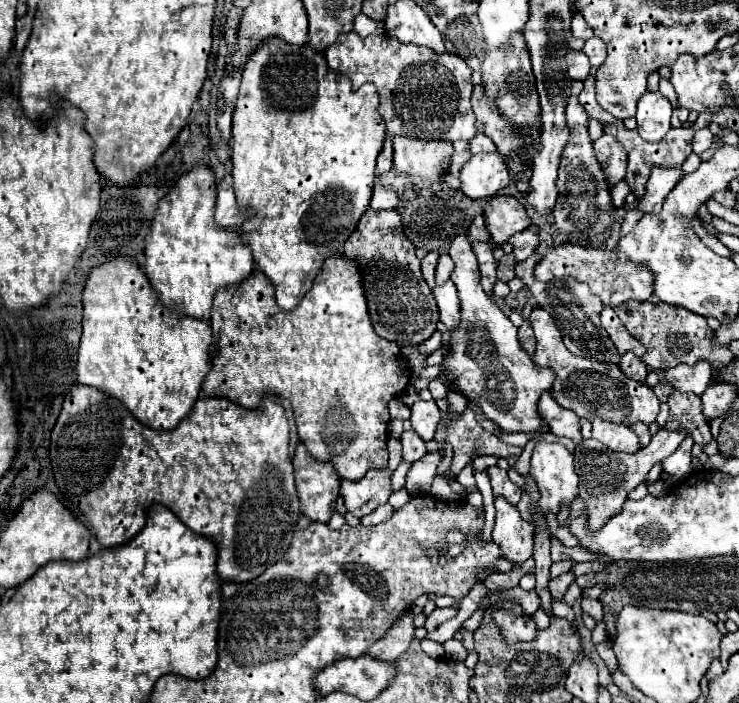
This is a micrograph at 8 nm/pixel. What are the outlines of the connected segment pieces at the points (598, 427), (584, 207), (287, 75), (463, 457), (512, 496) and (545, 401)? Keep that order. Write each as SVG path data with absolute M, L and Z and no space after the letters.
M603 419L593 421L593 439L601 441L605 447L623 453L637 453L641 449L639 439L625 425L615 425Z
M581 81L571 83L571 97L567 103L567 125L571 129L571 135L559 165L559 177L557 177L559 197L553 209L553 217L555 217L555 227L559 233L587 239L587 237L611 233L615 227L613 221L617 211L611 205L611 191L609 191L607 179L593 153L593 141L587 133L587 113L577 101L581 89L583 89Z
M271 37L271 41L263 41L255 53L247 59L243 67L243 79L241 79L241 89L239 97L235 101L235 111L233 111L233 131L231 131L231 163L233 163L233 189L239 199L241 209L251 209L253 217L243 223L241 237L251 245L255 265L267 273L271 283L277 289L277 303L281 309L291 311L297 307L297 303L303 299L303 295L311 289L313 279L317 277L323 261L331 253L341 253L345 239L355 231L359 217L365 213L371 201L373 193L373 181L375 181L375 159L379 155L379 149L383 149L383 139L385 139L385 125L383 119L379 117L379 93L375 93L375 85L367 83L361 85L357 91L351 89L351 81L335 71L327 69L327 61L323 53L315 53L309 45L289 45L285 41L279 41L279 37Z
M471 407L459 419L455 419L455 423L449 423L447 427L439 425L435 441L449 443L453 447L451 471L445 473L447 479L457 479L459 471L475 457L483 455L496 455L500 458L519 457L523 451L523 447L506 444L493 433L485 431L477 423L475 411Z
M489 467L487 475L491 479L491 487L493 487L493 495L495 497L505 497L511 505L517 505L521 499L521 489L511 483L507 471L499 469L499 467Z
M549 391L543 393L543 397L539 399L539 413L555 435L569 437L575 441L575 445L579 445L583 441L579 417L575 413L571 413L569 409L563 409L561 405L557 405Z

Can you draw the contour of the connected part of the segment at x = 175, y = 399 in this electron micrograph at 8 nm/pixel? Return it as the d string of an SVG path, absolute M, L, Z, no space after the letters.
M117 257L91 269L83 289L83 335L77 351L77 381L117 397L143 425L155 431L171 431L189 415L201 393L203 379L211 371L211 345L211 325L167 309L131 257Z

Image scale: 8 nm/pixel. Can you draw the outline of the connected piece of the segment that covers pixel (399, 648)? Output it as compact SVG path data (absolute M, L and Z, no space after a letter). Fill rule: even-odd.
M403 615L379 641L375 641L375 645L371 645L365 655L379 657L379 661L395 661L395 657L409 649L409 643L413 641L413 631L413 617Z

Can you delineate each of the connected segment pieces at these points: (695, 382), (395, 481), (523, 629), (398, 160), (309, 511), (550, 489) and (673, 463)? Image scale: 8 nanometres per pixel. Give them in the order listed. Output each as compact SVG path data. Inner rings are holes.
M699 361L693 367L681 363L663 373L665 381L671 387L675 387L681 393L695 393L695 395L701 395L707 389L707 385L711 383L711 375L713 375L713 367L707 361Z
M402 461L391 476L391 488L397 491L405 486L406 475L411 467L410 463Z
M505 609L493 611L493 621L499 627L501 635L507 643L515 641L533 641L537 633L537 625L529 615L515 615Z
M411 137L393 139L393 165L401 173L419 175L423 179L443 177L443 167L449 165L453 155L451 141L419 141Z
M299 443L295 457L295 481L301 501L301 515L311 521L327 523L333 515L335 501L339 497L341 477L335 473L331 463L315 461L303 443Z
M539 441L533 449L531 457L531 477L537 481L539 487L539 509L541 513L559 513L563 505L571 505L577 497L577 473L573 471L573 455L561 443L545 443Z
M687 437L687 441L683 441L683 445L679 445L679 449L663 461L663 471L673 475L675 479L683 479L685 475L689 475L693 469L691 447L693 447L693 441Z

